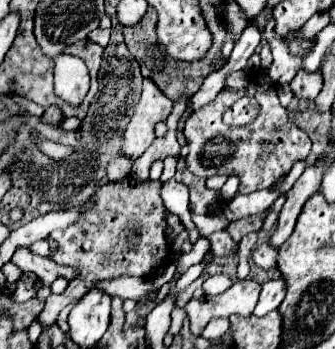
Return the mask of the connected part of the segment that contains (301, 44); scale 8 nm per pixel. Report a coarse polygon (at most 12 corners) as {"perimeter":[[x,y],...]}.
{"perimeter":[[283,36],[291,54],[307,54],[317,44],[315,38]]}

